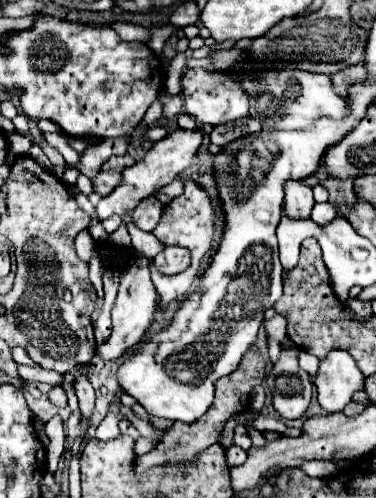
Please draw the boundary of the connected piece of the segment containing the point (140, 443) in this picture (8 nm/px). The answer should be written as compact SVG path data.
M139 438L134 445L135 458L139 458L139 456L147 454L147 452L151 451L153 446L156 446L157 443L157 439L147 440L147 438Z

